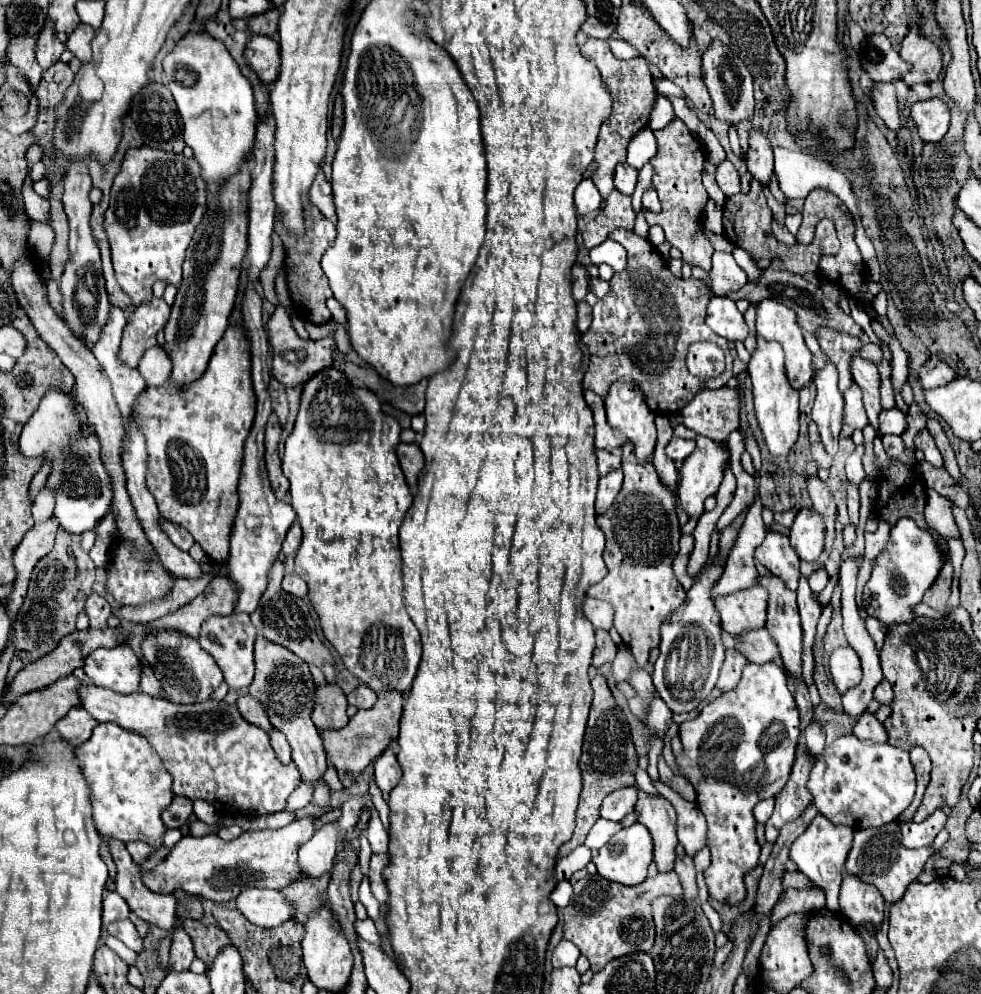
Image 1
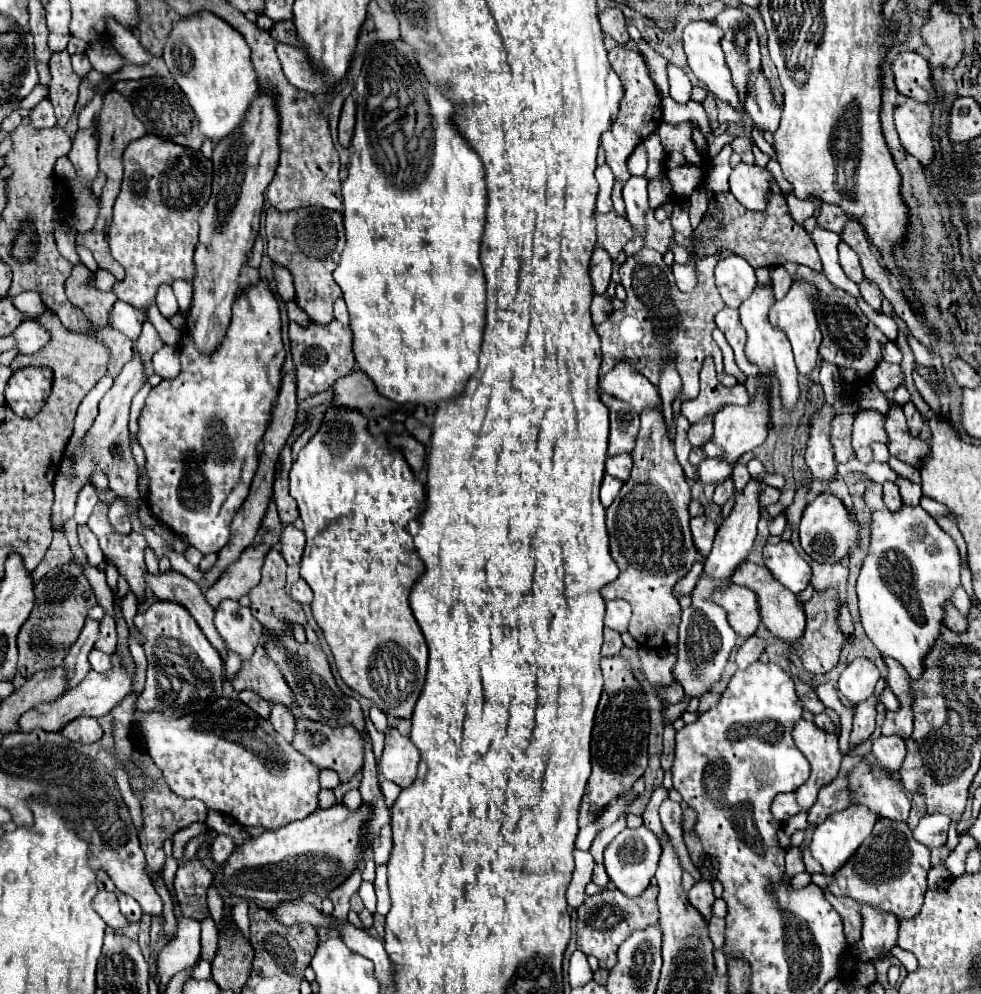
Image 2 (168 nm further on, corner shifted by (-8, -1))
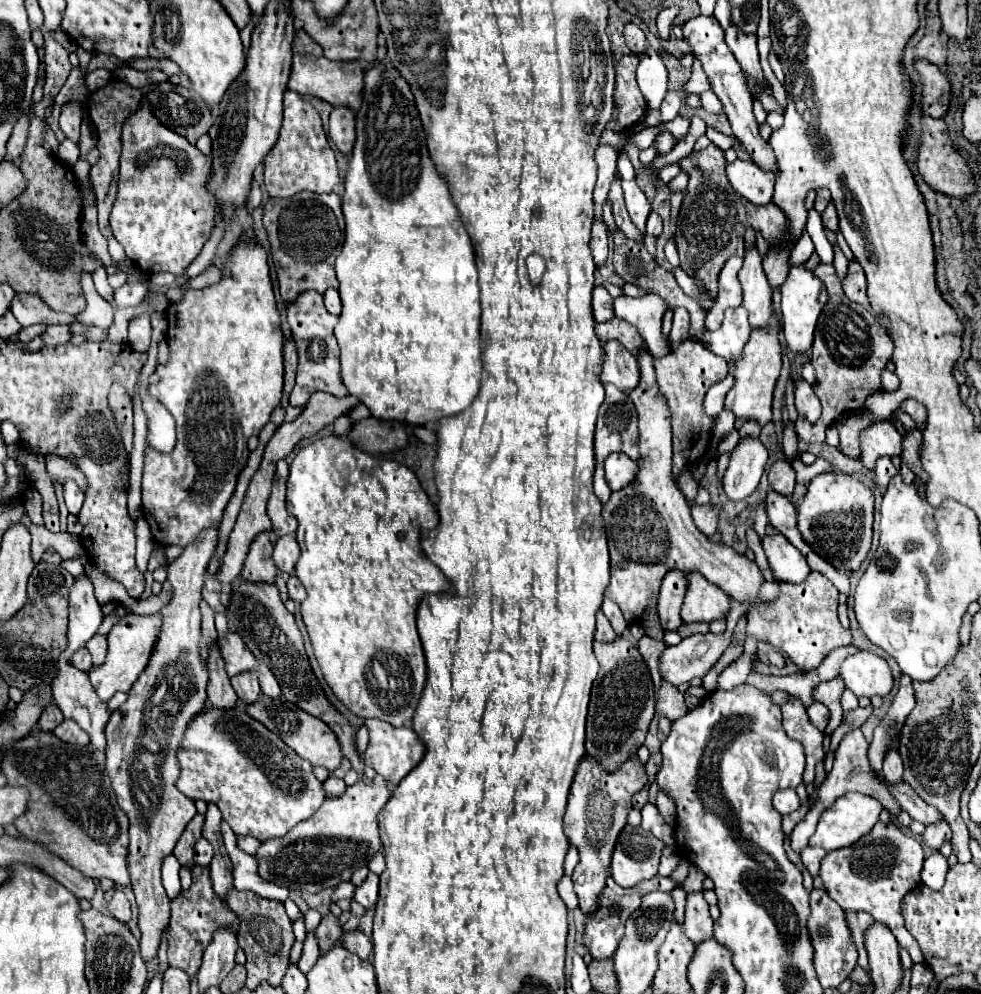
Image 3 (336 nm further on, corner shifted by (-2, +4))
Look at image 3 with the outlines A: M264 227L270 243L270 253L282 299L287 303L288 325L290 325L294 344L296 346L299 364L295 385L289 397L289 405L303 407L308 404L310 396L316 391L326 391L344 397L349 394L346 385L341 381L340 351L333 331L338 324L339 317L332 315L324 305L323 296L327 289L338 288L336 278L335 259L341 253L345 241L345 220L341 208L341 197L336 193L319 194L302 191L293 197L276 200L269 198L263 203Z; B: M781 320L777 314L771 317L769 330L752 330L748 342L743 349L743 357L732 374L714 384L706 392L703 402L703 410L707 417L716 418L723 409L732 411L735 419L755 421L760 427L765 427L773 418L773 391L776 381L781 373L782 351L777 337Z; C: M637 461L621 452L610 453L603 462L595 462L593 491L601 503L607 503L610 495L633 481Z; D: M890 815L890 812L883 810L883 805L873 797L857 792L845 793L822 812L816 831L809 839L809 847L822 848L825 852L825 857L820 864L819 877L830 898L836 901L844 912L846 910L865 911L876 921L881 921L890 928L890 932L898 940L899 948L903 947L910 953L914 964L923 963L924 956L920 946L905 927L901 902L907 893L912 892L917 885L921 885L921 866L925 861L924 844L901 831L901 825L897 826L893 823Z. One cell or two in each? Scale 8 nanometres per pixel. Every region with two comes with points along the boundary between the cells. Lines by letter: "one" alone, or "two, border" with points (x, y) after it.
A: two, border (322, 296), (317, 291), (311, 289), (302, 292), (287, 304)
B: two, border (732, 372), (734, 381), (724, 397), (724, 408)
C: two, border (603, 462), (604, 477), (612, 492)
D: two, border (882, 809), (871, 828), (859, 839), (852, 844), (831, 850), (825, 854)

